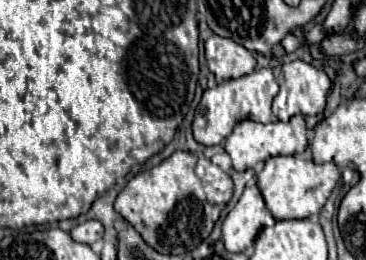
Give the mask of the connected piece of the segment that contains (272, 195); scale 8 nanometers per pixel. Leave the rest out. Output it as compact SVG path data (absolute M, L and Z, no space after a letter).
M274 156L264 162L264 168L258 172L258 188L266 200L268 210L276 220L290 218L310 218L320 212L336 182L340 180L340 170L336 164L316 164L298 156Z

